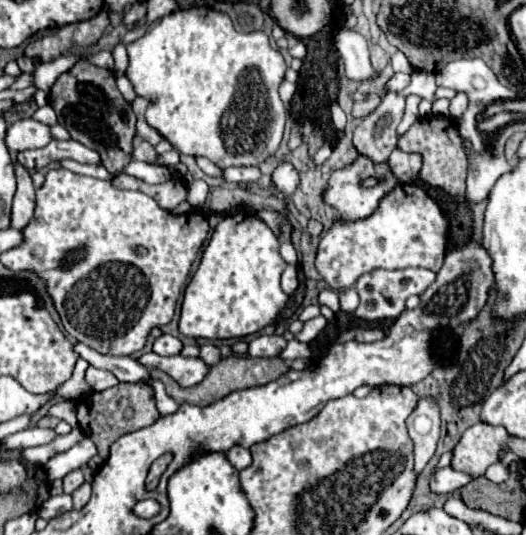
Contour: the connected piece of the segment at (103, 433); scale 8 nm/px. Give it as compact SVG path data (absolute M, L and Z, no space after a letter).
M119 384L105 392L93 392L87 400L83 400L83 404L77 406L77 418L83 434L95 442L99 456L107 460L109 448L115 440L119 440L119 436L155 424L155 420L159 420L159 410L155 408L149 384Z

